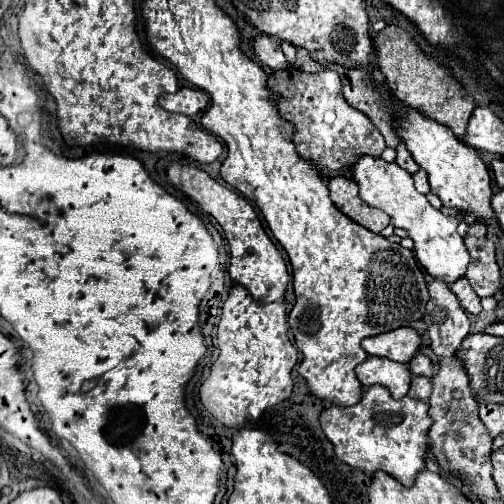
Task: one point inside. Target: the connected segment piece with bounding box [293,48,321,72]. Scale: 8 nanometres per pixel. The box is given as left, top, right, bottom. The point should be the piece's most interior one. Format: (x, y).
(303, 61)

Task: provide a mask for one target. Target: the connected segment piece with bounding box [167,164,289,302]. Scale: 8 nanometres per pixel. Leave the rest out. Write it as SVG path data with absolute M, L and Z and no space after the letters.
M171 164L167 168L167 178L173 186L177 186L189 198L193 198L207 214L211 214L219 222L219 226L223 228L223 234L229 242L229 252L231 252L231 260L229 260L231 262L229 264L231 278L237 284L245 286L257 302L283 300L285 290L287 290L287 282L289 282L287 264L285 264L281 252L277 250L277 246L265 234L253 206L243 196L239 196L235 190L219 184L207 172L203 172L195 166Z

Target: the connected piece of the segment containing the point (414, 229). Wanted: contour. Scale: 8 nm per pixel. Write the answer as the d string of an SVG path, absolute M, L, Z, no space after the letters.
M361 156L357 164L353 166L353 178L359 186L359 196L361 200L371 206L379 208L385 214L389 214L391 224L395 228L403 228L407 236L413 240L413 252L419 260L419 264L431 274L435 280L441 282L457 282L459 278L465 276L467 264L469 264L469 254L463 244L463 238L457 234L457 216L445 216L441 210L433 208L429 200L419 194L413 186L413 178L409 172L399 168L397 164L389 164L383 158L373 158L373 156Z

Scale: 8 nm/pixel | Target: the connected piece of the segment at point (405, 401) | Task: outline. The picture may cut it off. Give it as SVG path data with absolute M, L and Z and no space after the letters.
M371 386L367 392L363 392L361 402L355 406L331 406L321 412L321 430L325 432L327 440L333 444L333 450L337 458L353 468L363 470L365 474L375 474L383 470L385 474L399 480L403 486L413 486L417 474L425 468L425 456L427 456L427 432L433 424L431 416L427 414L427 404L421 400L413 400L409 396L395 400L385 386Z

